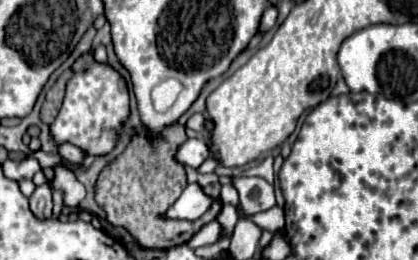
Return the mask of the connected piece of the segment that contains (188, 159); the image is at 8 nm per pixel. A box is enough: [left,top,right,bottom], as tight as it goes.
[175,139,209,167]

